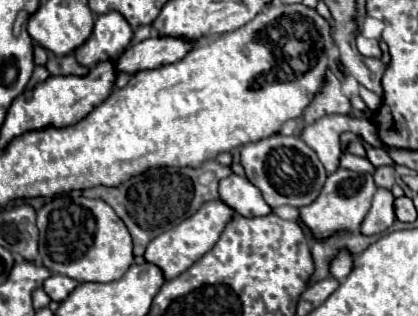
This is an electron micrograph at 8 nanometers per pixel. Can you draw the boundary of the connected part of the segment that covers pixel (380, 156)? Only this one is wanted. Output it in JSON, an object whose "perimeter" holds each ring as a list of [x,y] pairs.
{"perimeter":[[[371,149],[371,151],[367,151],[367,159],[371,159],[371,163],[376,168],[383,165],[393,165],[391,157],[383,149]]]}

